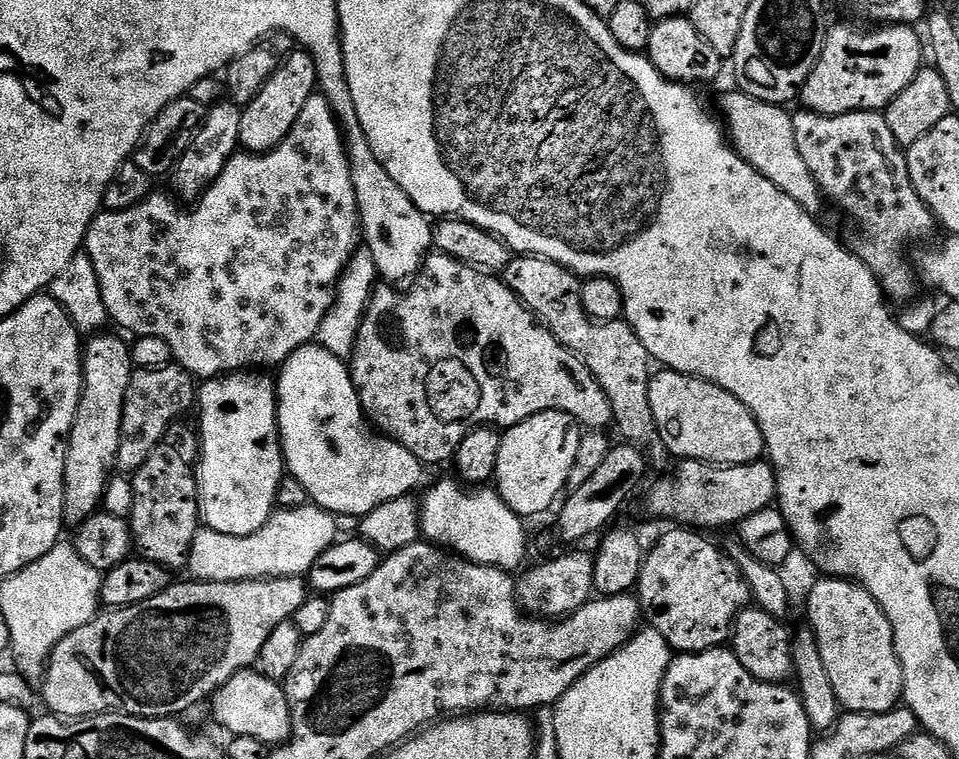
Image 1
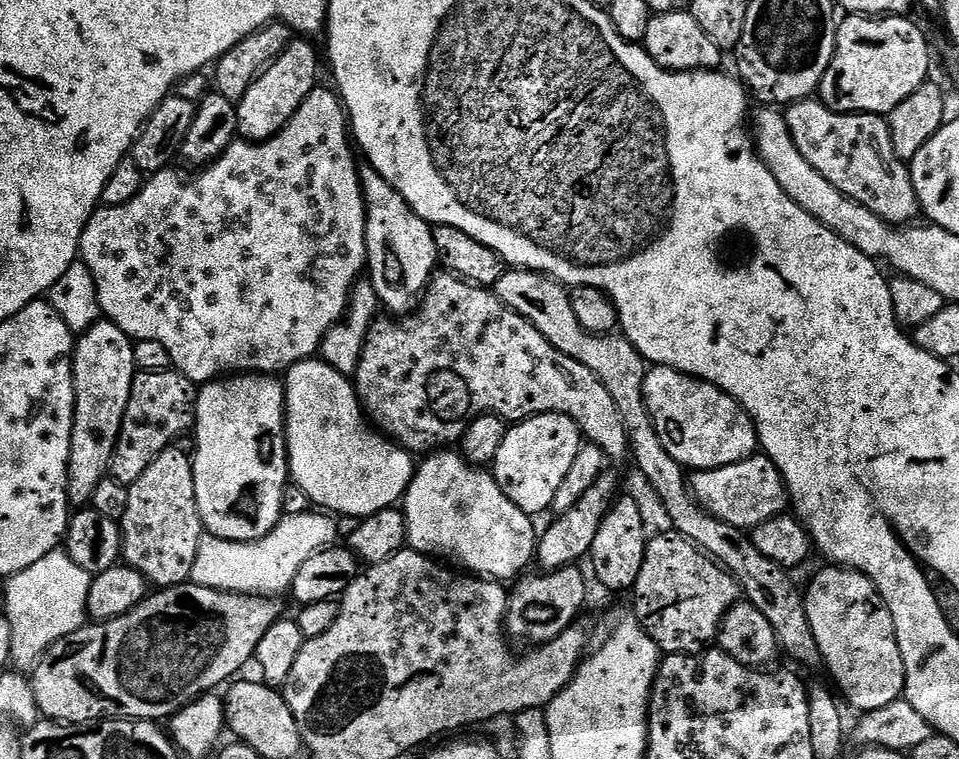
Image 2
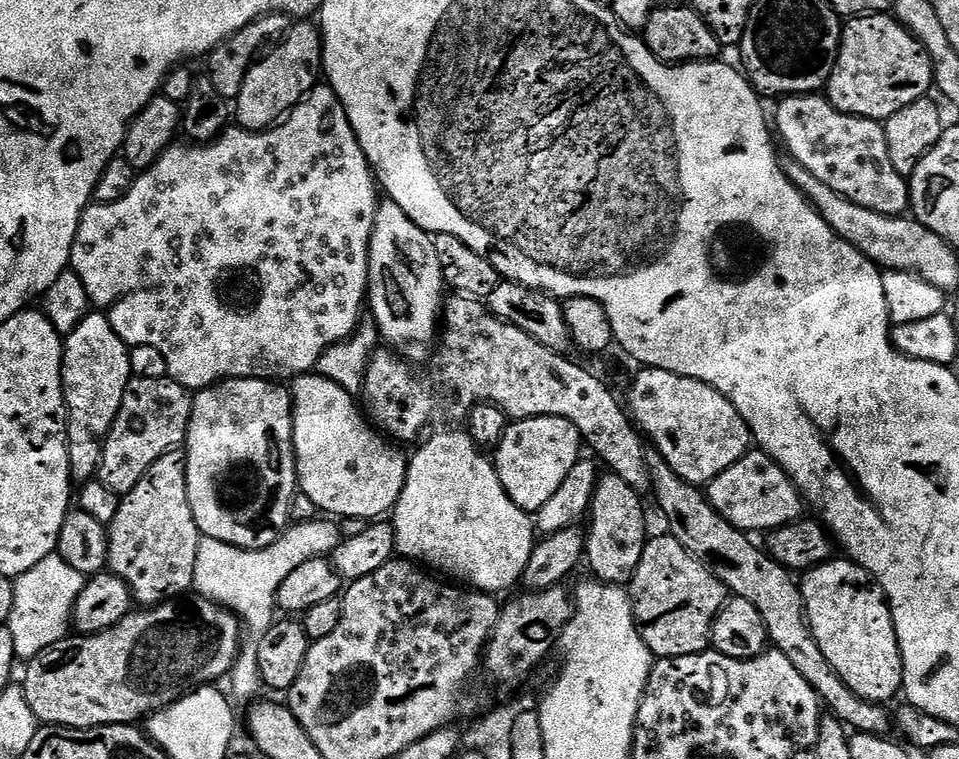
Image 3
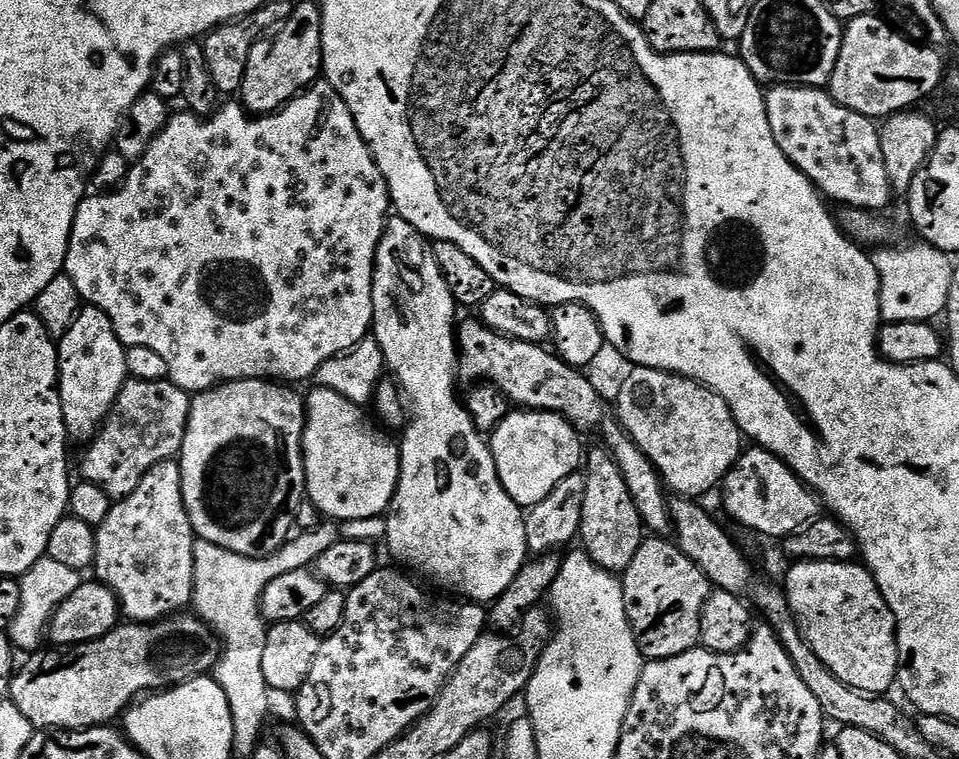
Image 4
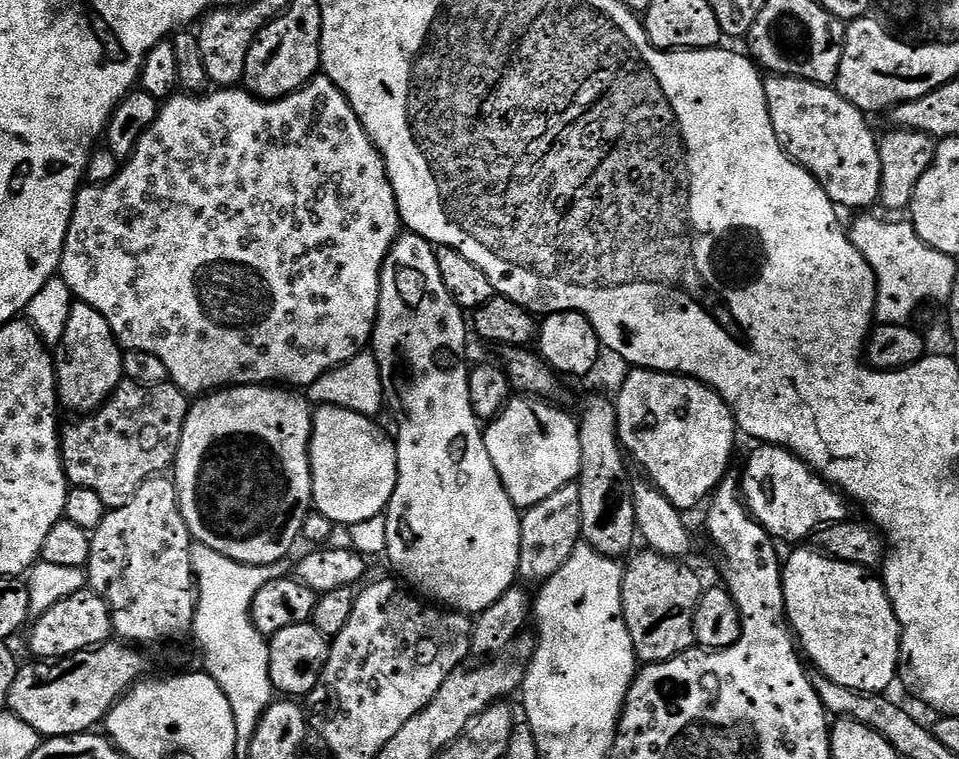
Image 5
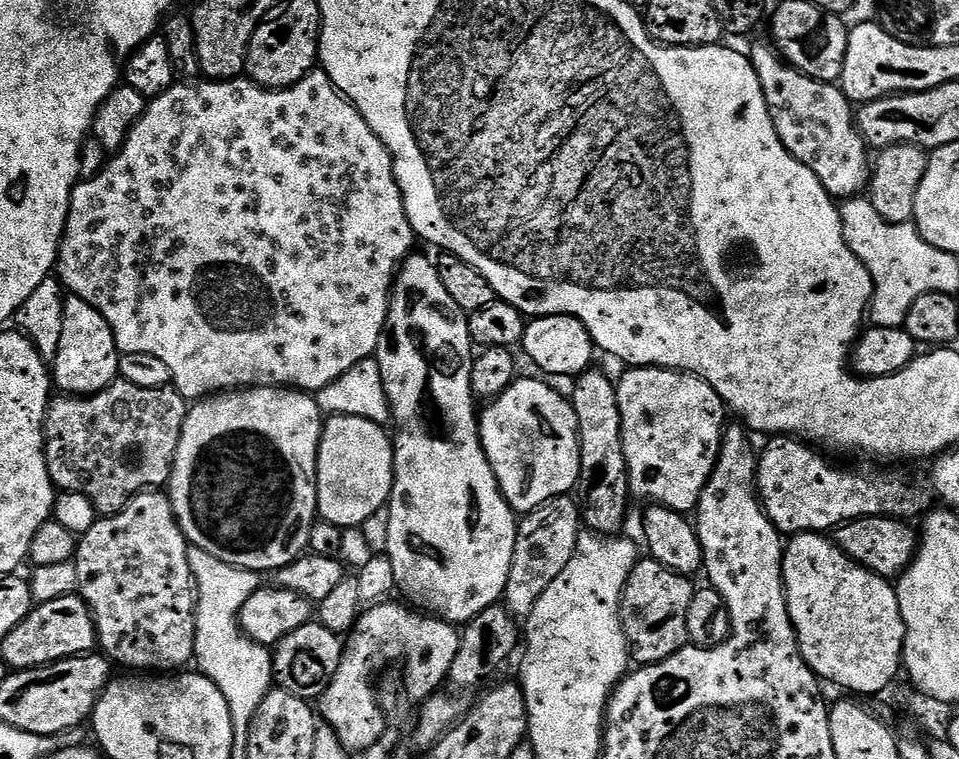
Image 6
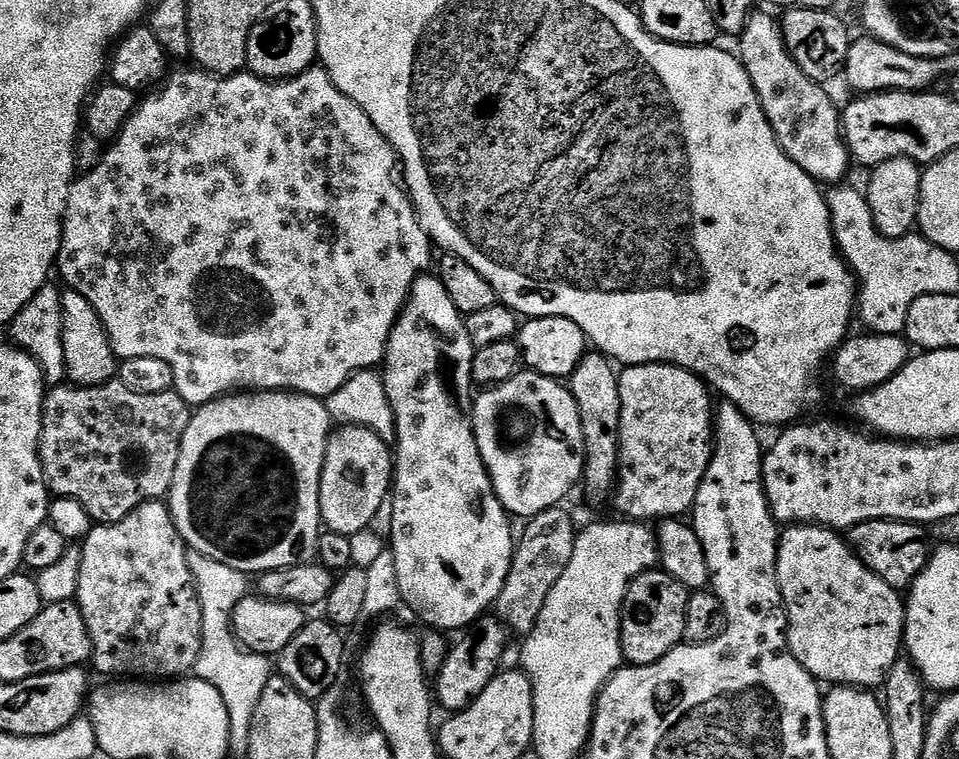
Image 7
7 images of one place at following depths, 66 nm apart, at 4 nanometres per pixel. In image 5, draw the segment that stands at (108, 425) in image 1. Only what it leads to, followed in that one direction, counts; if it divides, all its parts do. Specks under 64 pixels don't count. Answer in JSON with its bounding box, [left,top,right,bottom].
[54,303,125,414]

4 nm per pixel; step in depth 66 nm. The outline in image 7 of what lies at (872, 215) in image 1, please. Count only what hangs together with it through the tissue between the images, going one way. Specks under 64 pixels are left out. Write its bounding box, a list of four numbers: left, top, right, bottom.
[738,11,853,186]

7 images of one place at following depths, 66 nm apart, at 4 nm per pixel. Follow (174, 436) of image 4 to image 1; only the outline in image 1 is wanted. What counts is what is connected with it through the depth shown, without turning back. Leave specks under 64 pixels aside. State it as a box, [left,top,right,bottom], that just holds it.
[116,362,198,474]

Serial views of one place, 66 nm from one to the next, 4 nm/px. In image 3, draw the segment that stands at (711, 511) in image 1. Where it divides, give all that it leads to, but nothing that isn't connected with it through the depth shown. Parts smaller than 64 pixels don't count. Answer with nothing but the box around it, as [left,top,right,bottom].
[706,450,806,534]

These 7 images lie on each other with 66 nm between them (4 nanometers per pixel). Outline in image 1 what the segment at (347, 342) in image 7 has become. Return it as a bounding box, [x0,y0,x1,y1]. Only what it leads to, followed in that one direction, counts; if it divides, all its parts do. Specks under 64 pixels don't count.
[83,94,362,378]

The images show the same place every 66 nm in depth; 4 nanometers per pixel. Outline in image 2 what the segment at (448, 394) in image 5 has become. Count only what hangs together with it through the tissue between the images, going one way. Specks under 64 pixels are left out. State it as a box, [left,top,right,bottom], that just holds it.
[359,163,538,582]

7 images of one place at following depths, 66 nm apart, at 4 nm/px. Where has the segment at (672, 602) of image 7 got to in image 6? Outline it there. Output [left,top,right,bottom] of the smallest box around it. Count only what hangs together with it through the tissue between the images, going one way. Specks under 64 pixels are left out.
[620,559,694,665]

